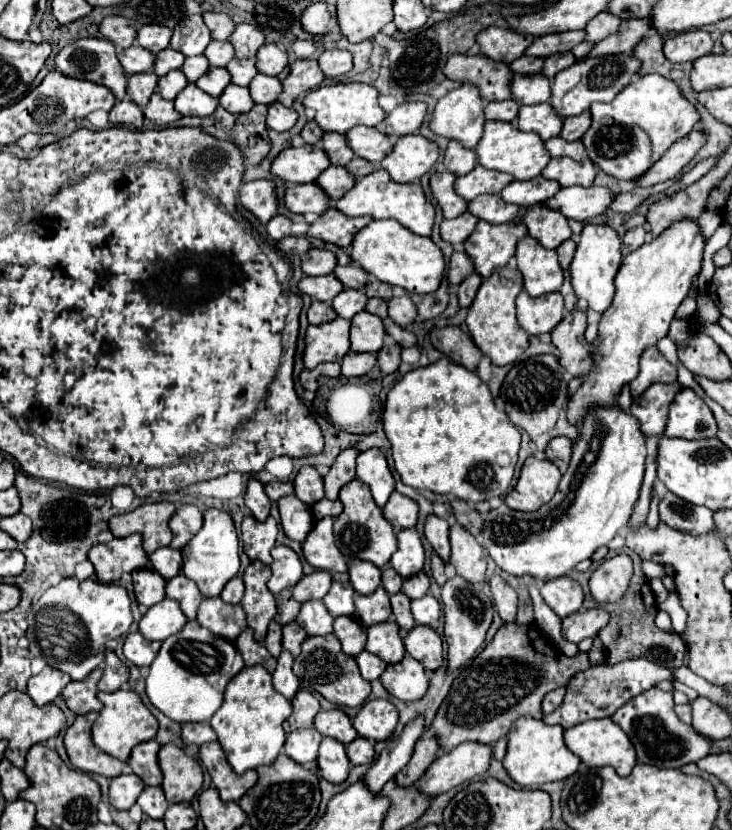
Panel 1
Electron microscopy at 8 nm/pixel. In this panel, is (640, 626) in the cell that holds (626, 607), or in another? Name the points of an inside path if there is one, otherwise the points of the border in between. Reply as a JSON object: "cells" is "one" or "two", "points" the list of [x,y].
{"cells":"one","points":[[637,615]]}

